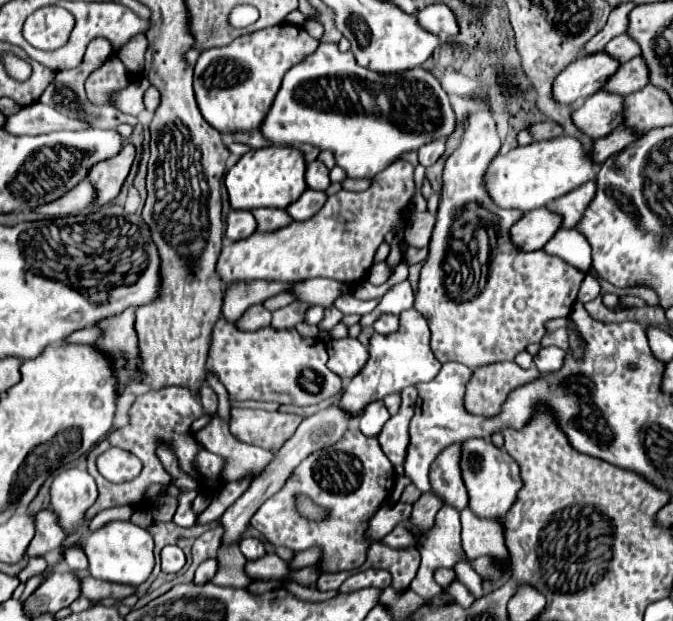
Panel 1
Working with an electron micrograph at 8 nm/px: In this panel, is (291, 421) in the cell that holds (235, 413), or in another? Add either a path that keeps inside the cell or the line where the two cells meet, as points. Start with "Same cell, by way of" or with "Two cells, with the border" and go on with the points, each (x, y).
Same cell, by way of (269, 431), (286, 417)

